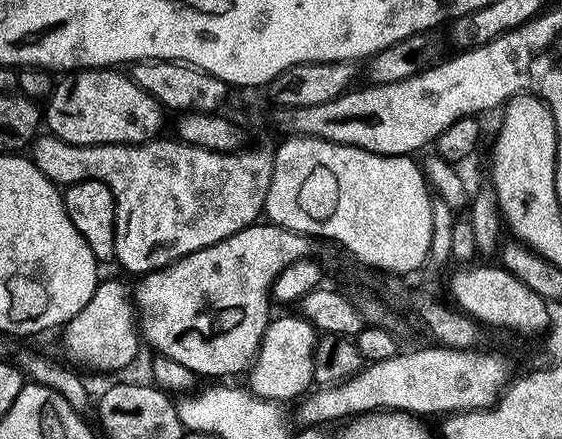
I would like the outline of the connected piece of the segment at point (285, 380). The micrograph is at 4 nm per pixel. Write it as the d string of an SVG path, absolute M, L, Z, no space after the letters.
M273 316L268 322L264 338L260 341L260 351L256 354L256 360L246 374L247 388L256 397L277 403L292 400L295 402L303 398L314 385L312 377L317 340L316 328L303 317Z

